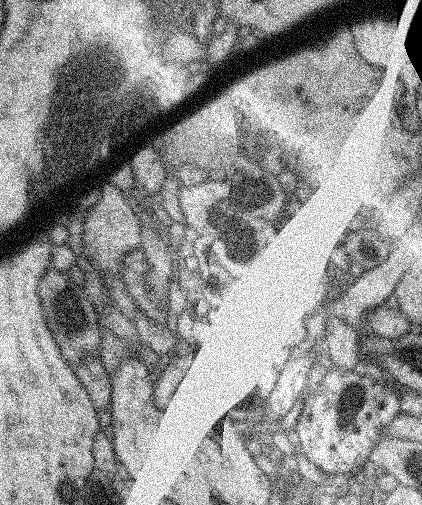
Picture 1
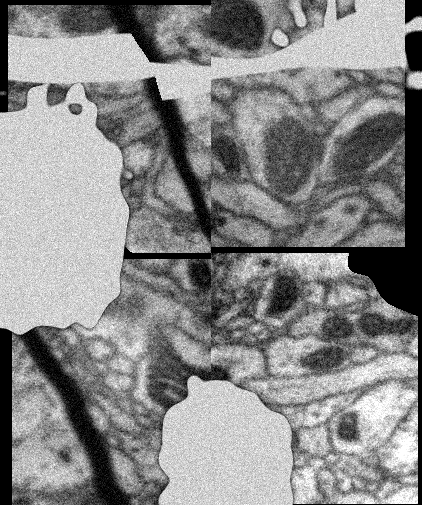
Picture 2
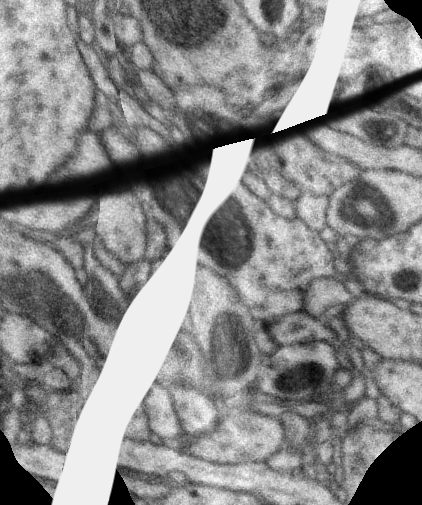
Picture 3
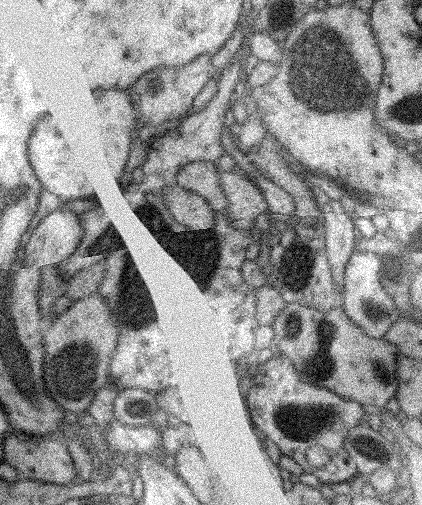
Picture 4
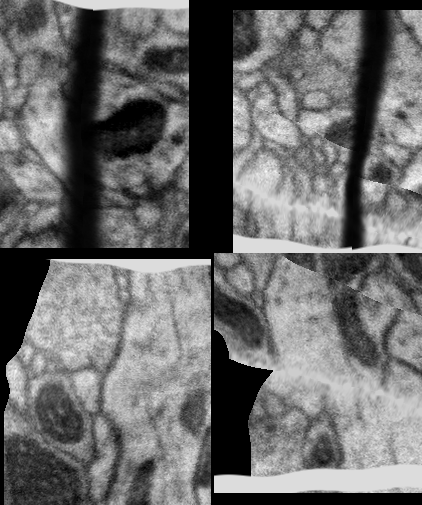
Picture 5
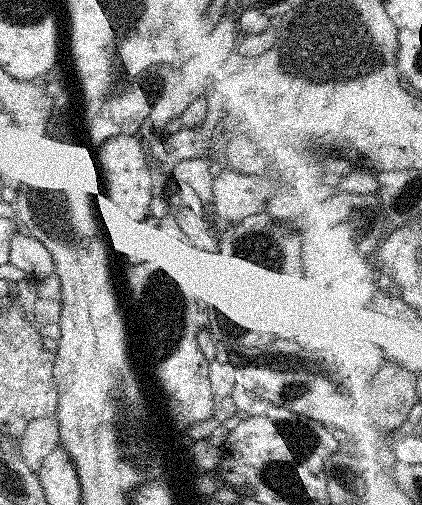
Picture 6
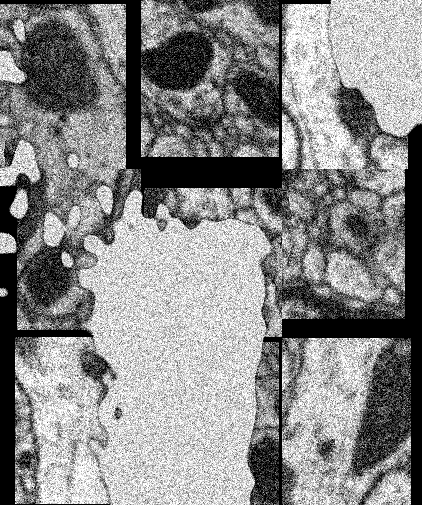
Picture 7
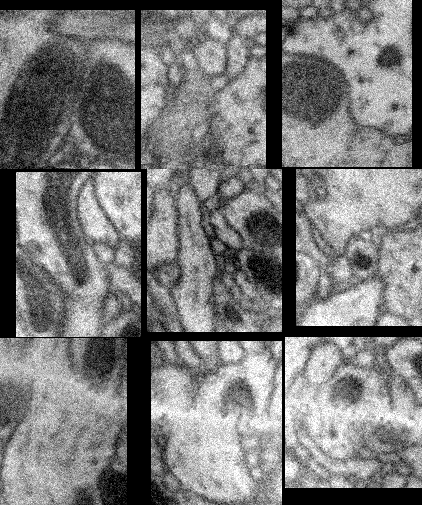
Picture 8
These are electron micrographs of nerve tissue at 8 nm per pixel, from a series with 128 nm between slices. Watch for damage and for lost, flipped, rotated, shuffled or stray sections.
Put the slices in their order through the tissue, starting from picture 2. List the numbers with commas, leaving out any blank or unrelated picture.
2, 3, 4, 6, 7, 5, 1, 8

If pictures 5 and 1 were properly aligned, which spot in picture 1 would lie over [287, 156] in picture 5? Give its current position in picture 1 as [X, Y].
[140, 219]

